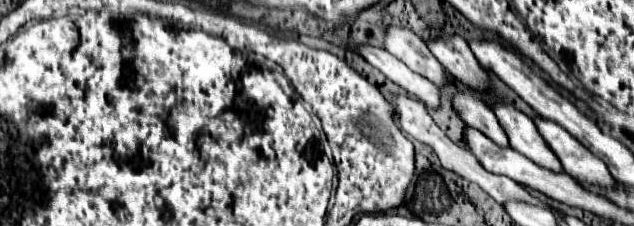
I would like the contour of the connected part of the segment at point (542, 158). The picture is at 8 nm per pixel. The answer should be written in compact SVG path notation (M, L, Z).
M493 103L491 107L499 119L499 123L503 125L509 143L515 151L519 151L521 155L525 155L527 159L531 159L533 163L537 163L539 167L545 167L553 173L561 173L561 161L555 157L555 153L551 151L551 147L545 143L545 139L539 135L535 123L521 113L519 109L505 105L505 103Z

